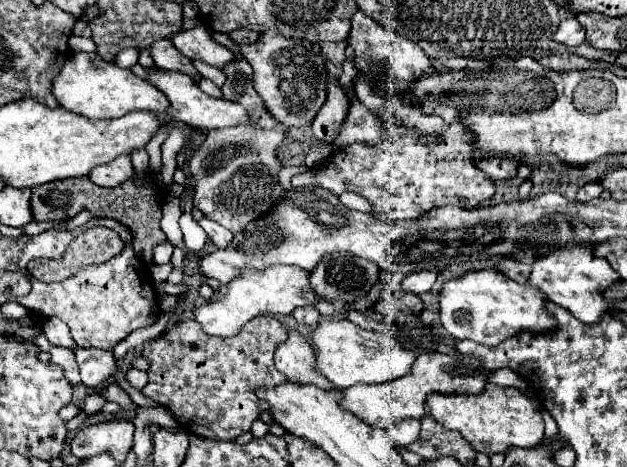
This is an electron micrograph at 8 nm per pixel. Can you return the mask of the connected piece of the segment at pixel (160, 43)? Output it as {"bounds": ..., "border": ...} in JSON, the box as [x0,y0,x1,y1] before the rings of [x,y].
{"bounds":[149,38,199,80],"border":[[[161,38],[161,40],[155,40],[151,46],[149,46],[149,52],[151,52],[151,58],[155,60],[155,66],[165,70],[165,66],[173,66],[171,70],[177,70],[177,72],[185,72],[189,76],[193,76],[195,80],[199,80],[199,72],[195,70],[195,66],[191,64],[191,60],[187,56],[183,56],[167,38]]]}

